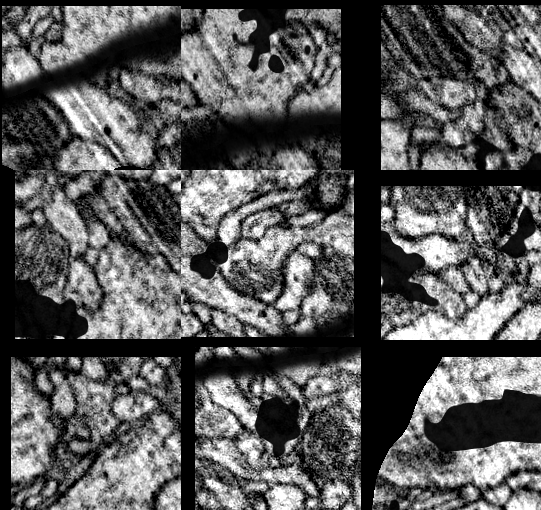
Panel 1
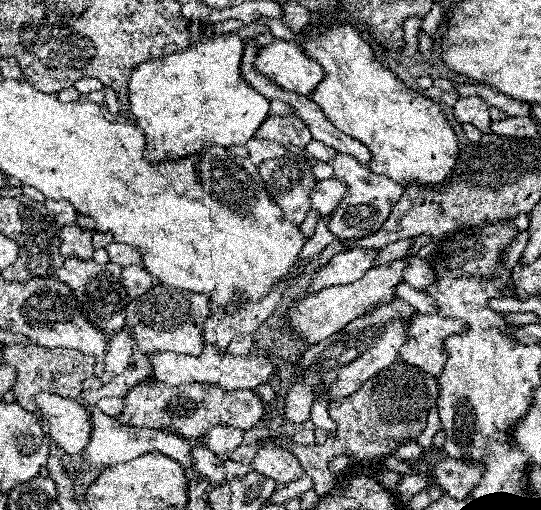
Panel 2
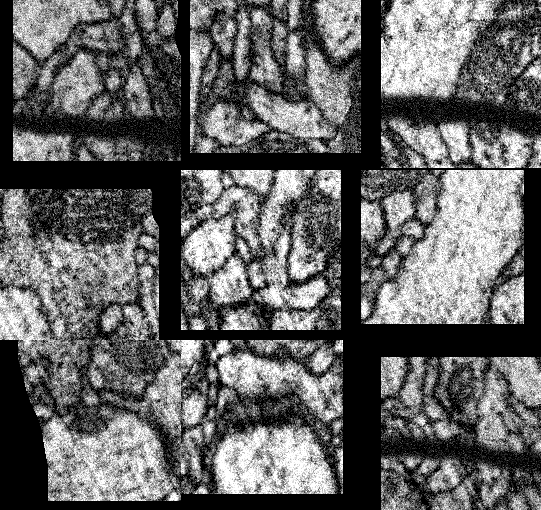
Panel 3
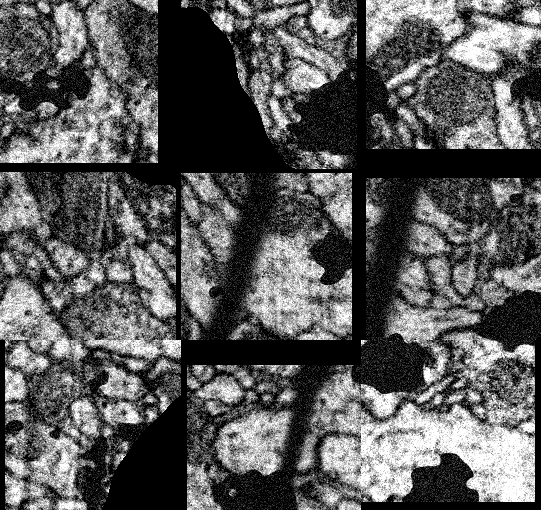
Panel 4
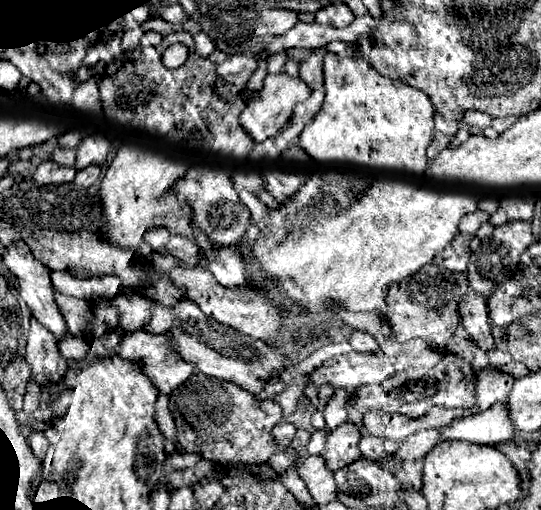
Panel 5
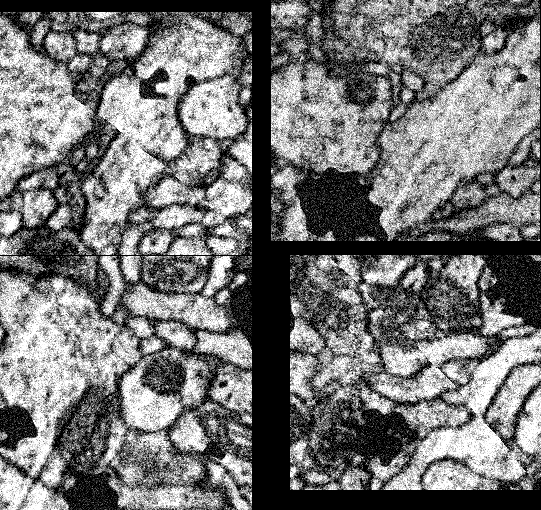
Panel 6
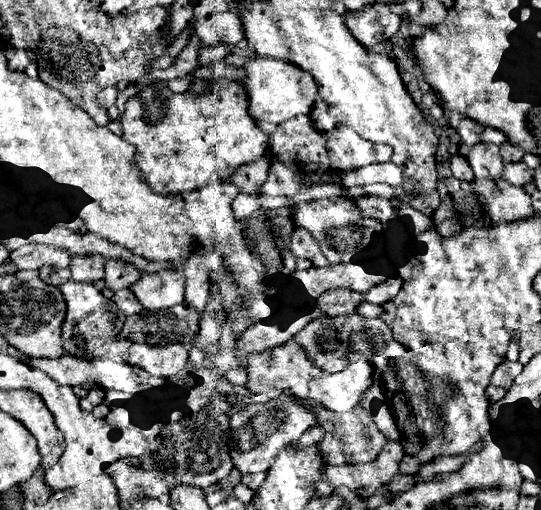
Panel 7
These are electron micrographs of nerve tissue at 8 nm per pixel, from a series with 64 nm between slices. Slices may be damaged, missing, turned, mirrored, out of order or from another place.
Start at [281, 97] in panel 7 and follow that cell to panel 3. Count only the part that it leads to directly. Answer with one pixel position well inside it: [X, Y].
[69, 95]

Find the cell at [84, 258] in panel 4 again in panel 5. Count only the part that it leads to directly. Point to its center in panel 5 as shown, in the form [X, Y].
[339, 15]

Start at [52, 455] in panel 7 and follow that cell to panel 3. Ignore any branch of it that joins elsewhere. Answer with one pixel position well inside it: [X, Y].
[208, 245]

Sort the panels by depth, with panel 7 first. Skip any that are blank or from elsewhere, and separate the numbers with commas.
7, 6, 1, 4, 2, 5, 3

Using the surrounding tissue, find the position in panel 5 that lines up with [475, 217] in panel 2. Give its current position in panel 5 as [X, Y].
[98, 267]

